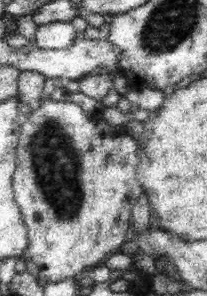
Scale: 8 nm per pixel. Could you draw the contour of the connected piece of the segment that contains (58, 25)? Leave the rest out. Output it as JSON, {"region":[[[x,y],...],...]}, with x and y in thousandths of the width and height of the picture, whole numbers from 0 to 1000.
{"region":[[[256,74],[188,84],[169,111],[169,159],[208,169],[304,169],[372,135],[348,74]]]}

